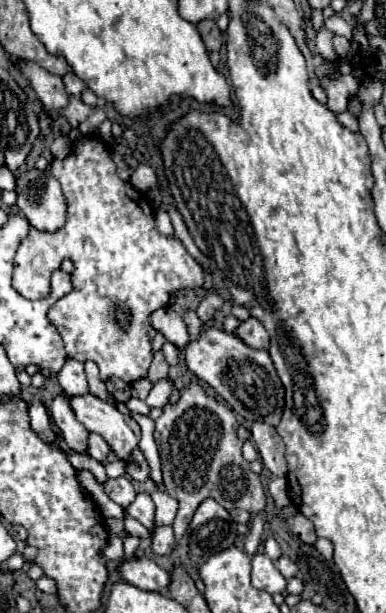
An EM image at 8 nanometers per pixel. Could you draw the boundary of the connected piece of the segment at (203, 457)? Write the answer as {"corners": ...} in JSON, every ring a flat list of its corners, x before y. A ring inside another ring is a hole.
{"corners":[[187,385,181,391,181,399,175,405,167,403,163,407,163,415,155,421,155,443,159,445,159,455,161,455,161,465,163,465,163,485,165,485,165,491,179,501,179,511,173,521,177,541,187,531,187,525,195,509,199,507,199,503,207,497,213,497,217,503,227,507,227,511,239,507,257,515,265,509,267,497,261,485,261,477,249,469,247,461,241,455,243,443,237,439,237,427,239,423,233,411,227,409,227,405,219,403,215,397,207,395,205,389,199,385]]}

